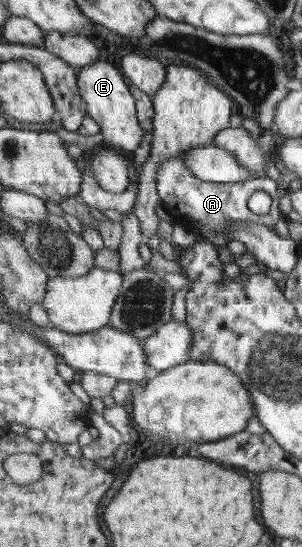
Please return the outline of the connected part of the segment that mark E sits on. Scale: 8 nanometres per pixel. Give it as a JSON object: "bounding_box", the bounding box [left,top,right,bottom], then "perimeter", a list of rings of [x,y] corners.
{"bounding_box":[78,61,146,152],"perimeter":[[[97,61],[94,65],[80,68],[78,87],[87,115],[100,124],[100,134],[104,141],[115,150],[134,152],[136,149],[140,149],[140,145],[146,137],[146,130],[139,122],[137,99],[133,96],[130,84],[120,69],[106,61]]]}

